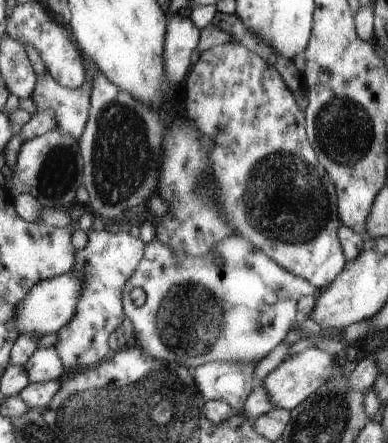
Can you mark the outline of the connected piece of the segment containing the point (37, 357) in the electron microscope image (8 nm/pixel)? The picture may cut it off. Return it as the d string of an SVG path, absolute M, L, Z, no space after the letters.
M55 346L37 349L24 366L27 374L29 374L30 383L61 380L67 373Z

